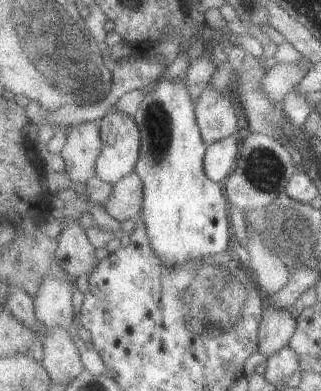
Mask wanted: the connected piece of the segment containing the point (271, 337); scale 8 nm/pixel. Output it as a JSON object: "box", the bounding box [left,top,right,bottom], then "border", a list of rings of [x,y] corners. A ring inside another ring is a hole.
{"box":[260,305,298,359],"border":[[[270,305],[260,326],[260,352],[267,359],[290,344],[298,329],[298,318],[291,310]]]}

